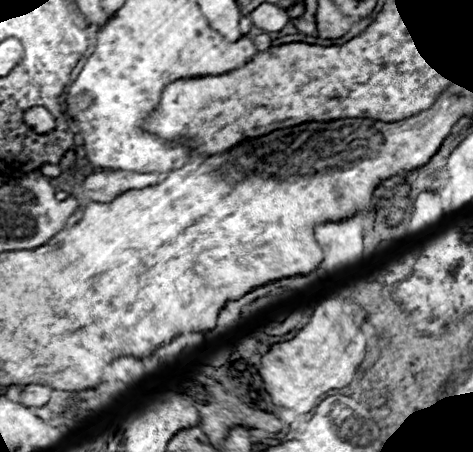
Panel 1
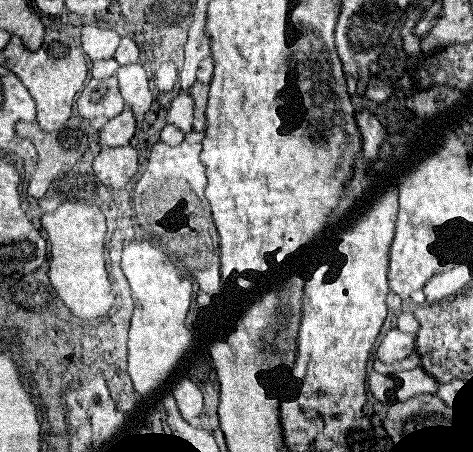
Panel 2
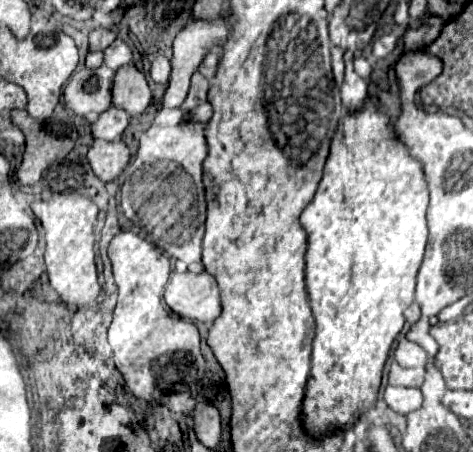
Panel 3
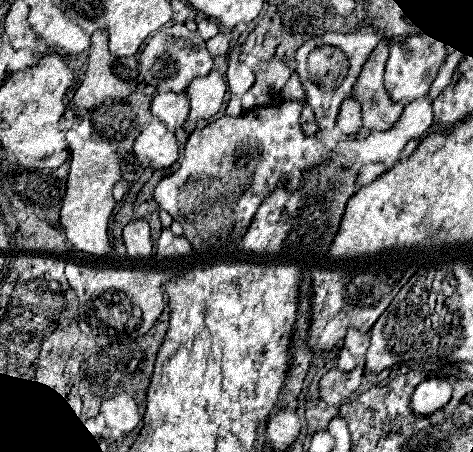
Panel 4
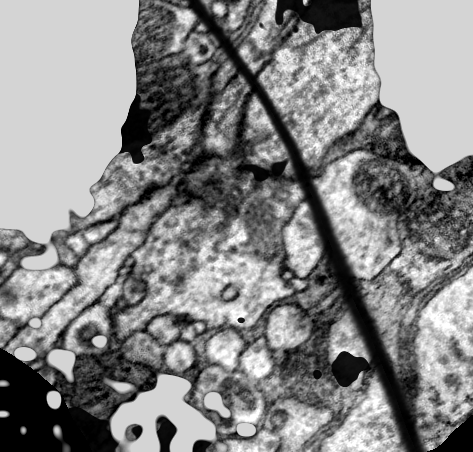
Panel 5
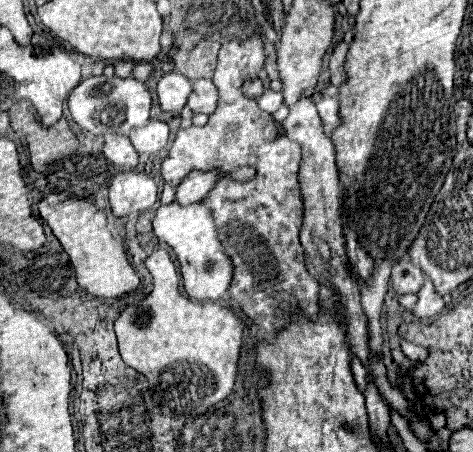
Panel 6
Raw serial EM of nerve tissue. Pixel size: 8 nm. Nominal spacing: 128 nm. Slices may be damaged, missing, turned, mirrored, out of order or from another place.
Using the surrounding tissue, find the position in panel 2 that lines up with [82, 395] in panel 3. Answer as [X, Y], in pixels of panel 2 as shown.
[102, 416]

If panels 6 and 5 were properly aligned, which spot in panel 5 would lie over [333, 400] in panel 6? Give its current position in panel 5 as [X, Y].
[308, 50]

